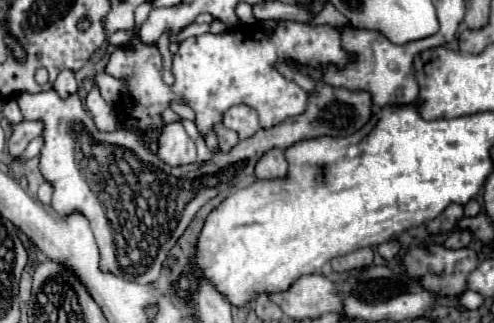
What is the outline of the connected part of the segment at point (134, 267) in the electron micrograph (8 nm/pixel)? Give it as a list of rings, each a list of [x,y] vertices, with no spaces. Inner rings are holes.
[[[317,81],[317,93],[311,95],[311,103],[305,113],[297,115],[295,119],[287,119],[271,129],[259,129],[253,137],[239,141],[229,153],[215,151],[215,157],[207,163],[191,163],[183,167],[169,167],[163,163],[157,153],[143,147],[141,139],[125,129],[115,129],[109,133],[103,133],[95,127],[93,119],[83,109],[83,103],[79,95],[71,95],[67,99],[61,99],[55,89],[51,91],[39,91],[39,93],[23,93],[17,95],[19,109],[27,121],[41,121],[43,123],[43,147],[39,151],[39,171],[53,185],[53,201],[51,207],[57,215],[71,215],[75,211],[83,213],[89,219],[89,225],[95,233],[95,241],[99,247],[101,263],[105,271],[111,271],[115,275],[125,275],[125,279],[131,279],[135,283],[151,285],[157,281],[161,265],[169,253],[169,249],[175,245],[175,241],[183,235],[183,231],[193,221],[195,213],[211,199],[215,199],[221,193],[227,193],[229,189],[237,187],[241,181],[253,177],[255,163],[261,159],[263,153],[267,153],[271,147],[287,149],[303,139],[315,139],[315,137],[347,137],[353,135],[363,127],[363,123],[371,117],[371,97],[365,91],[347,91],[337,89],[327,83]]]

